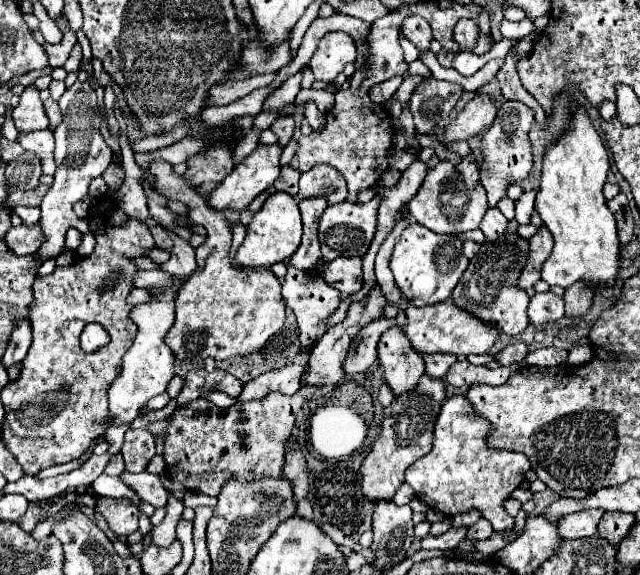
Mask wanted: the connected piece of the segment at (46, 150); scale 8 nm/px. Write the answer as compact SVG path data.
M44 129L38 133L20 133L18 143L34 153L40 163L42 163L42 173L52 175L56 171L56 161L54 161L54 133Z

